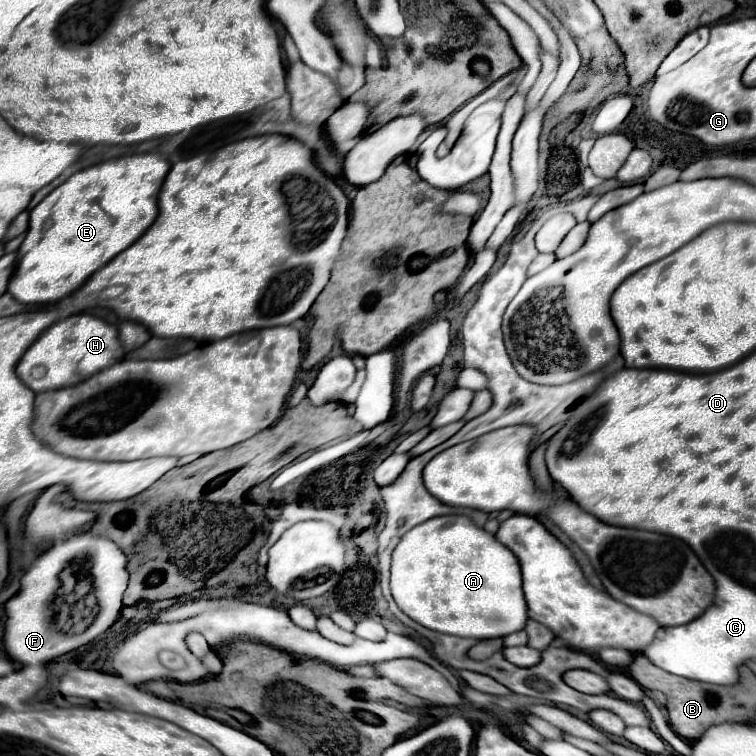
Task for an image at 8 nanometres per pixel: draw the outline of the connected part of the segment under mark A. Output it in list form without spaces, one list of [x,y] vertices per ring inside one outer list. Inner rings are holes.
[[[465,515],[433,517],[401,537],[391,559],[391,593],[397,607],[413,621],[447,635],[473,639],[505,637],[521,631],[529,621],[517,557],[507,547],[497,543],[491,533],[473,525],[473,521]]]

